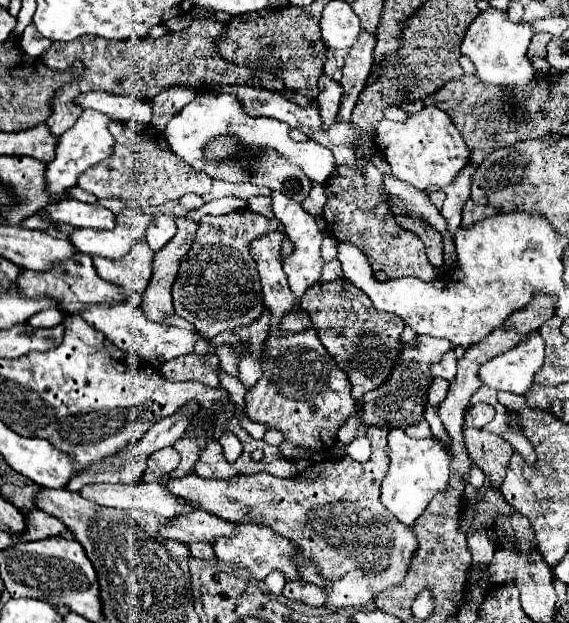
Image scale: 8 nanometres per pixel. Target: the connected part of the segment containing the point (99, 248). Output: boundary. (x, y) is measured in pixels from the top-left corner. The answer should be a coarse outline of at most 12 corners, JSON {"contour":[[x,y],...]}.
{"contour":[[124,204],[114,230],[76,230],[78,252],[118,260],[144,240],[152,214]]}

